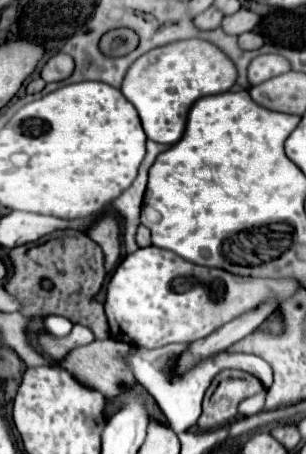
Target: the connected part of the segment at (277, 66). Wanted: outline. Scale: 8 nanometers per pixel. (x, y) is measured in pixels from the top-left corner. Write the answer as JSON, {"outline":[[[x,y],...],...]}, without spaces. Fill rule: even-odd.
{"outline":[[[258,55],[252,59],[248,67],[248,81],[250,85],[264,83],[266,79],[272,79],[276,75],[282,75],[290,71],[290,61],[282,55]]]}

